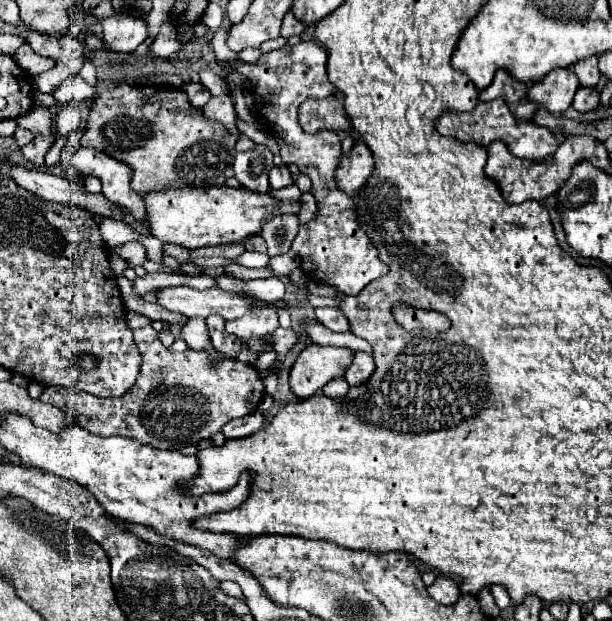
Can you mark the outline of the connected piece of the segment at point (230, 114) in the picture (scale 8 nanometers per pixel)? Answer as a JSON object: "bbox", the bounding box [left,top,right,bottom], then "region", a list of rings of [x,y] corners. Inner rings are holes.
{"bbox":[202,94,238,136],"region":[[[228,94],[224,96],[212,96],[208,100],[208,104],[204,104],[202,114],[208,120],[218,120],[224,124],[224,128],[228,128],[228,132],[232,132],[234,136],[238,136],[238,128],[236,128],[236,110],[234,110],[234,102]]]}

